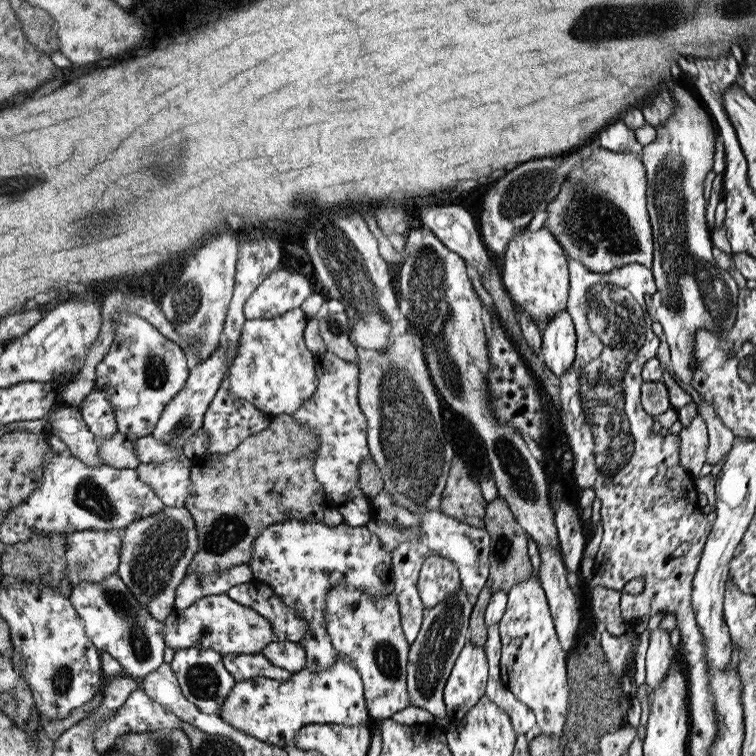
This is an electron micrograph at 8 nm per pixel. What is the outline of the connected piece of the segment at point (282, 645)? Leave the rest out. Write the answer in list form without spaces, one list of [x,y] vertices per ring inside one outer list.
[[[271,642],[261,650],[261,656],[265,656],[269,662],[273,662],[275,666],[287,670],[289,674],[301,672],[307,664],[307,652],[303,648],[301,642]]]

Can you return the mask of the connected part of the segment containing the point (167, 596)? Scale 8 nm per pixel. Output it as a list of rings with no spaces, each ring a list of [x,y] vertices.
[[[165,506],[123,530],[123,548],[115,574],[129,586],[131,594],[135,594],[135,598],[139,598],[139,602],[143,602],[143,606],[163,622],[173,616],[177,598],[175,590],[183,584],[197,552],[199,532],[195,528],[193,514],[185,506]]]

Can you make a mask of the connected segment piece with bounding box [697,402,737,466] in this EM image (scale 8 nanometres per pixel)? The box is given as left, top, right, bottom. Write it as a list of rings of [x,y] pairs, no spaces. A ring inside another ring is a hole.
[[[697,402],[697,410],[699,416],[703,416],[705,424],[707,424],[707,432],[709,432],[709,446],[707,446],[707,464],[715,466],[717,462],[723,460],[725,454],[729,454],[735,442],[735,434],[731,432],[731,428],[727,428],[717,414],[717,408],[713,402]]]

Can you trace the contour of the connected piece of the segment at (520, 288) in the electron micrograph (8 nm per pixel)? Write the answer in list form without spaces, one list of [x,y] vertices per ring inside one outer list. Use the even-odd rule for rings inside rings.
[[[543,226],[537,232],[529,232],[529,228],[519,228],[513,232],[505,248],[503,268],[501,268],[501,282],[503,288],[509,292],[515,306],[523,308],[531,314],[539,326],[543,326],[549,318],[553,318],[559,310],[567,308],[569,298],[569,268],[567,268],[567,254],[559,240]]]

